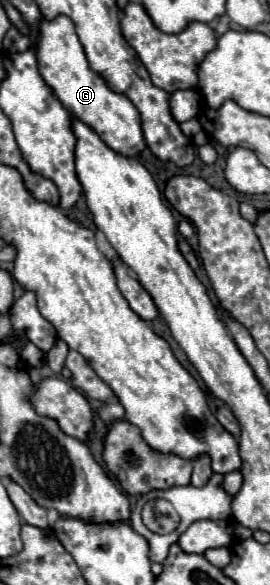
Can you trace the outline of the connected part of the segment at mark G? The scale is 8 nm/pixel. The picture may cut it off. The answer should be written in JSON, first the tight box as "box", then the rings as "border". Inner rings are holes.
{"box":[36,16,146,158],"border":[[[58,16],[56,20],[50,20],[50,22],[48,20],[40,22],[36,58],[38,58],[38,70],[44,82],[54,90],[54,94],[60,98],[64,108],[76,120],[90,126],[104,140],[104,144],[110,146],[114,152],[122,156],[130,156],[130,158],[140,156],[140,152],[146,148],[140,112],[124,94],[112,92],[106,86],[106,82],[96,72],[90,70],[84,48],[68,16]]]}

